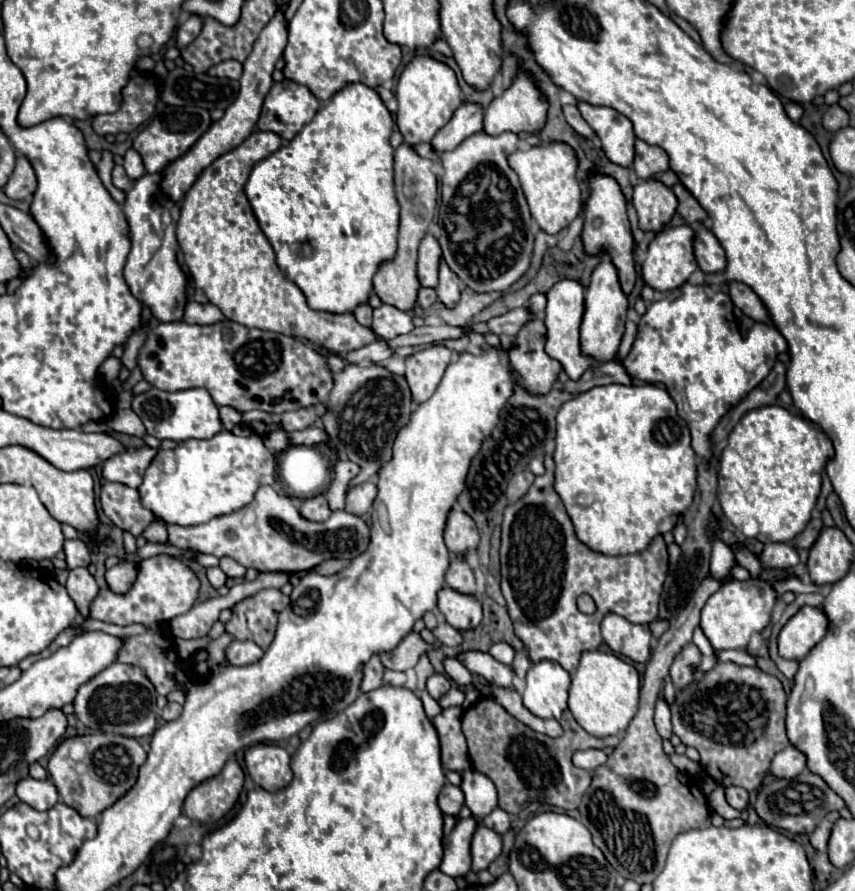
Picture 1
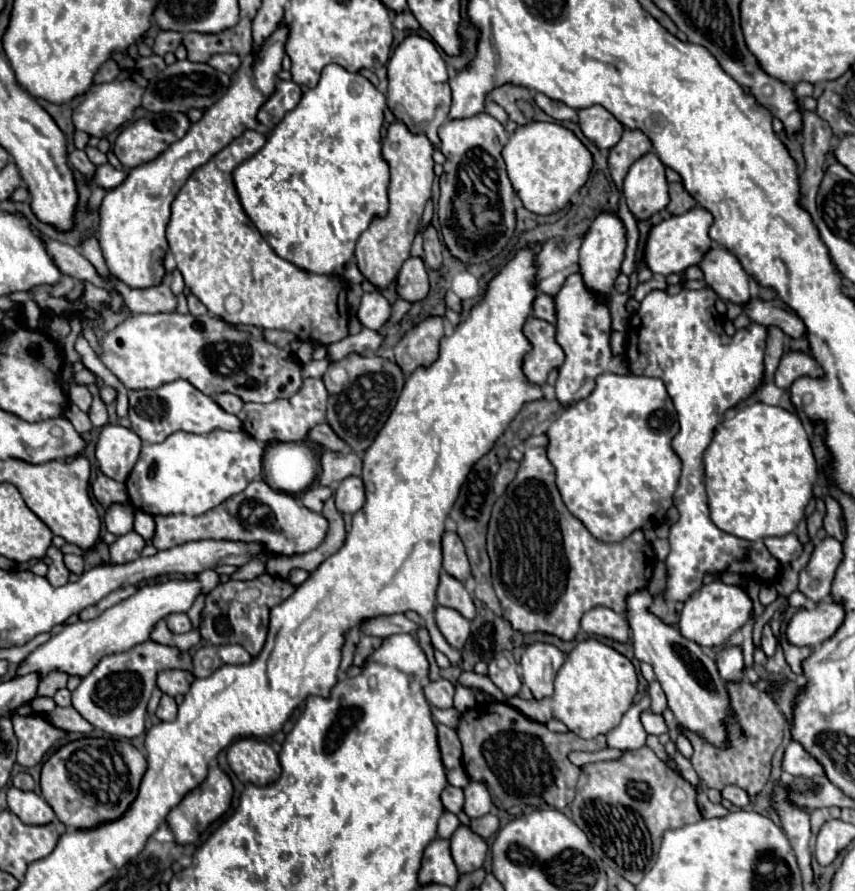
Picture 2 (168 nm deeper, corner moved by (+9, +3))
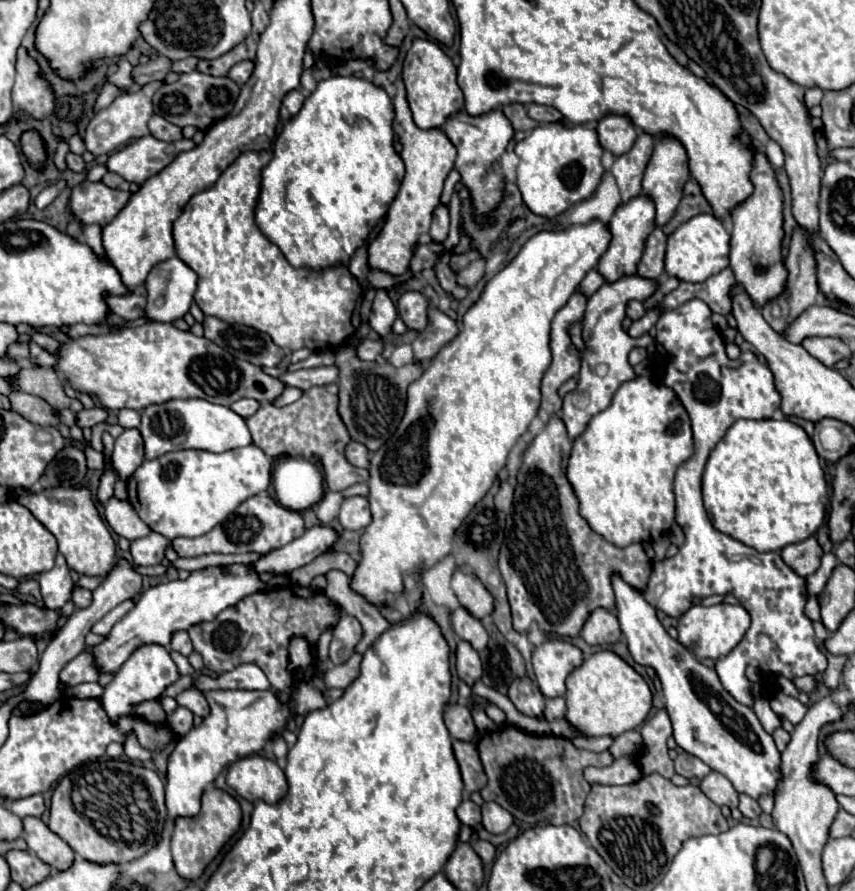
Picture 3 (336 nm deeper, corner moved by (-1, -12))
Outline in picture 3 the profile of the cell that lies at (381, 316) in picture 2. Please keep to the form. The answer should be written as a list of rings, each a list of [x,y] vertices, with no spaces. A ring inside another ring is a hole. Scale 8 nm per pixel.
[[[379,288],[375,298],[373,298],[373,308],[371,308],[371,316],[369,316],[369,324],[371,328],[381,334],[387,336],[391,332],[391,326],[397,318],[397,308],[393,304],[393,300],[389,298],[387,290]]]

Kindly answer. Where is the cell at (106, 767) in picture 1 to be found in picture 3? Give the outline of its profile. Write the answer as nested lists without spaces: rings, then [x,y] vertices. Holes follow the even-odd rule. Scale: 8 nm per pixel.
[[[121,760],[89,762],[69,772],[57,784],[49,810],[51,810],[51,816],[47,826],[51,828],[51,832],[63,838],[73,848],[75,854],[79,854],[83,860],[89,860],[93,864],[123,866],[139,860],[161,842],[161,832],[167,822],[165,788],[161,778],[149,768],[127,764]]]

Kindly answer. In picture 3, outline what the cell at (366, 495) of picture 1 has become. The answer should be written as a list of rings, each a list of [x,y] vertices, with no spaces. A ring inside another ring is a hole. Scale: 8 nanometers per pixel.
[[[351,496],[343,502],[339,512],[339,522],[345,530],[363,530],[371,524],[369,502],[363,496]]]

